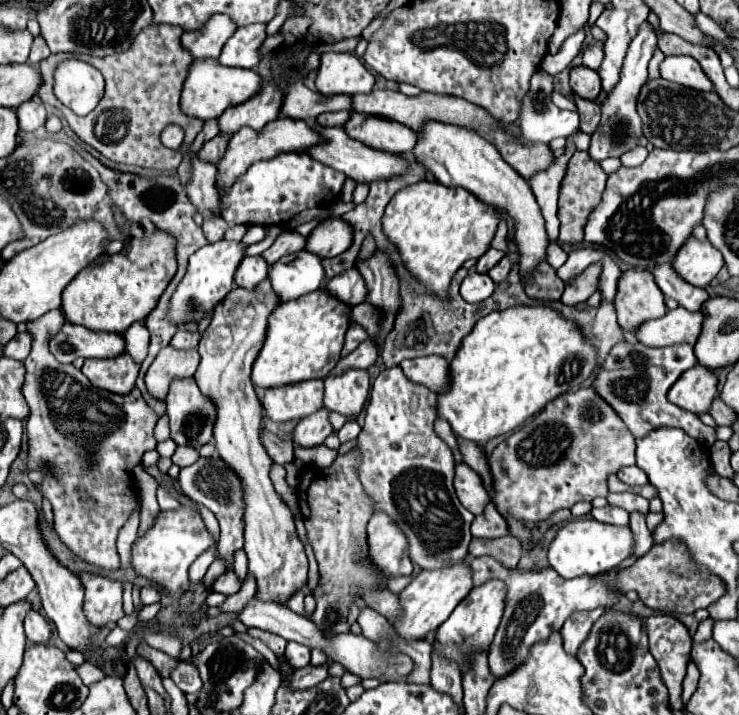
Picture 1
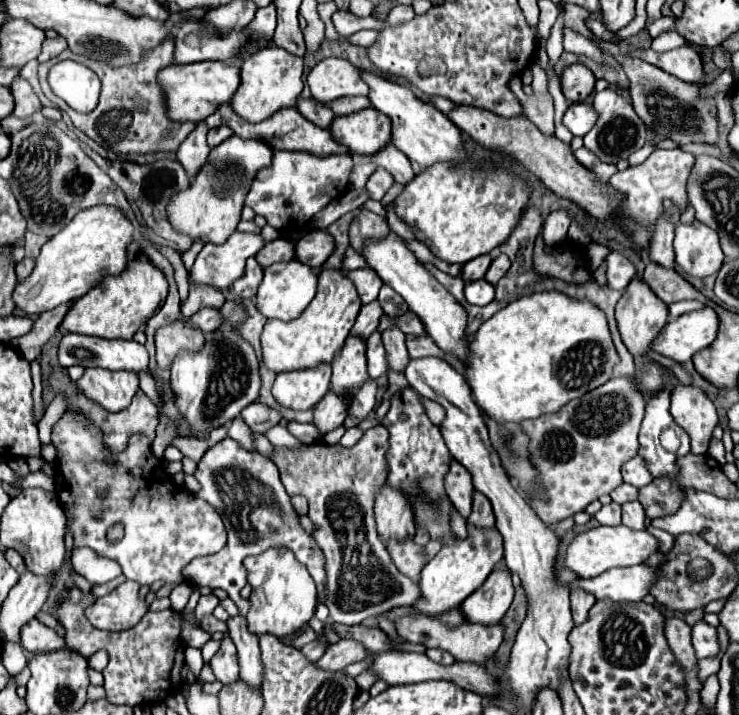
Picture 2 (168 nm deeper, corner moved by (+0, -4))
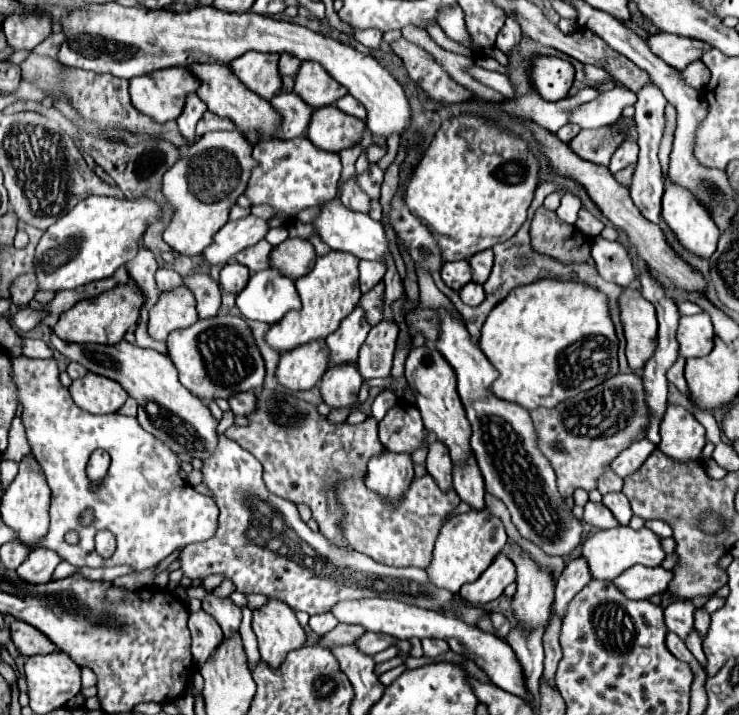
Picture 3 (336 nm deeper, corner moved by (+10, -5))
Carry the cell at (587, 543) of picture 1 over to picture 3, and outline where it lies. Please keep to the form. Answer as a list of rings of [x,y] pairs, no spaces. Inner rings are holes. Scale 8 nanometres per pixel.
[[[615,527],[607,531],[597,531],[583,543],[581,555],[589,561],[591,577],[595,579],[609,579],[613,581],[621,571],[627,571],[629,567],[641,563],[645,567],[657,567],[665,559],[665,551],[661,547],[661,537],[649,531],[647,527],[643,529],[631,529],[631,527]]]

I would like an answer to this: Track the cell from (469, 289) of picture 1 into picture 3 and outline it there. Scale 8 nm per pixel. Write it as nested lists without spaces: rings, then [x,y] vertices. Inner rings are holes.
[[[471,281],[471,283],[467,283],[467,285],[459,291],[459,297],[461,297],[463,303],[467,303],[467,305],[471,305],[471,307],[477,307],[477,305],[481,305],[481,303],[485,301],[483,285]]]

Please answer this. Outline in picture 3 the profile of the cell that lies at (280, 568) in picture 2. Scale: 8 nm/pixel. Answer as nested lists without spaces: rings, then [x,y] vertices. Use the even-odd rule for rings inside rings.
[[[269,599],[267,605],[253,611],[253,631],[259,641],[261,659],[273,669],[281,667],[289,651],[303,647],[307,641],[293,609],[279,599]]]

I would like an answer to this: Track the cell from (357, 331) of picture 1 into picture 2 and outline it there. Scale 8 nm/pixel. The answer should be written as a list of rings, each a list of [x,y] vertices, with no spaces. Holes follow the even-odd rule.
[[[371,302],[371,304],[365,304],[361,306],[361,312],[357,316],[357,322],[351,330],[353,336],[359,336],[359,338],[369,338],[375,330],[377,330],[377,324],[379,324],[379,318],[383,316],[383,310],[379,306],[379,302]]]

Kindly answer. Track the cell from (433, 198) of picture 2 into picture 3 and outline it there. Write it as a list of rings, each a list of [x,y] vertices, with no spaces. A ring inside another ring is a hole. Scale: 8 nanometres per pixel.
[[[469,113],[451,117],[435,133],[407,187],[407,207],[433,231],[445,261],[469,259],[495,243],[511,239],[527,219],[527,209],[539,185],[541,161],[529,151],[529,143],[525,139],[501,129],[503,127],[499,123],[491,123]]]

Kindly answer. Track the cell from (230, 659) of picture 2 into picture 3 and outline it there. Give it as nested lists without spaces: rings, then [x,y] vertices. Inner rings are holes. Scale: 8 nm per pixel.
[[[201,609],[197,613],[191,613],[189,631],[193,637],[193,645],[191,645],[193,659],[201,667],[215,651],[215,647],[221,643],[223,639],[221,627],[217,627],[217,623],[213,623],[213,619],[209,619],[209,615],[205,615],[205,611]]]

